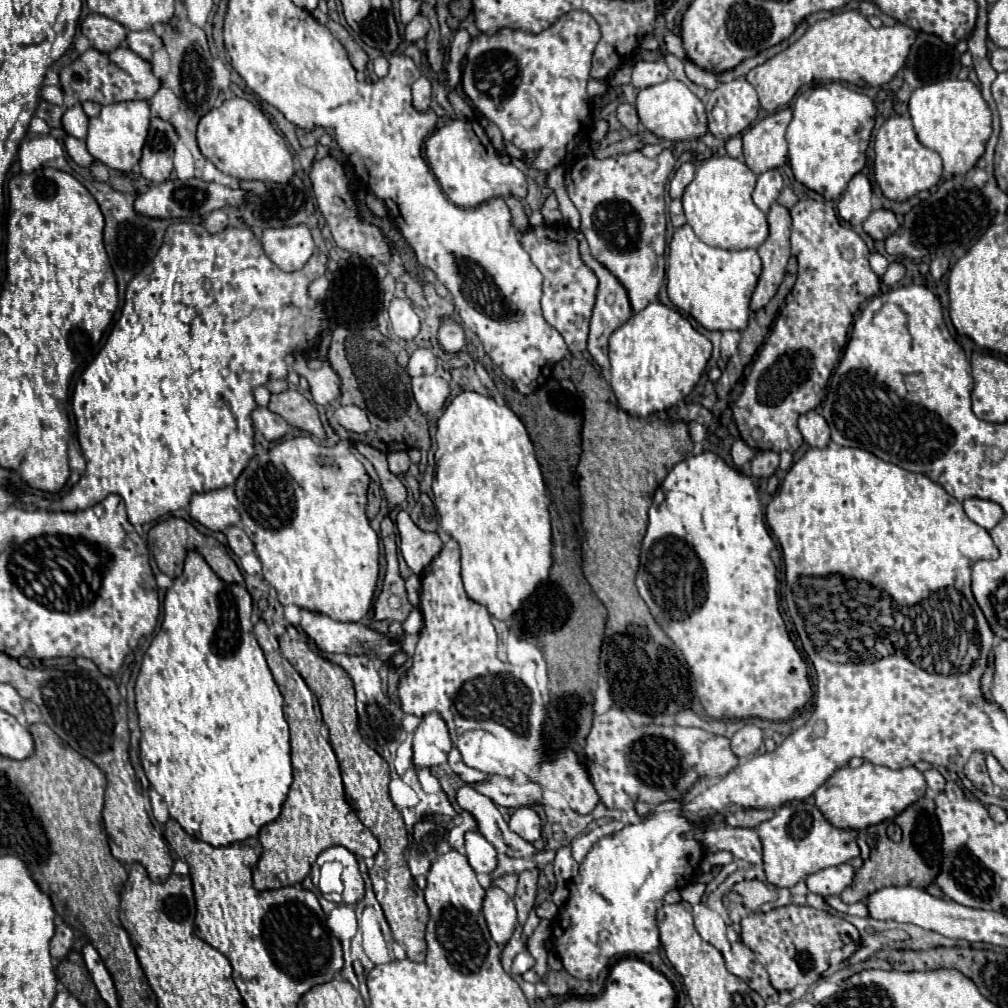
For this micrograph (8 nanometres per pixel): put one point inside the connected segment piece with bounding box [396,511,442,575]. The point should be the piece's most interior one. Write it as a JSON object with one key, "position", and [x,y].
{"position":[419,548]}

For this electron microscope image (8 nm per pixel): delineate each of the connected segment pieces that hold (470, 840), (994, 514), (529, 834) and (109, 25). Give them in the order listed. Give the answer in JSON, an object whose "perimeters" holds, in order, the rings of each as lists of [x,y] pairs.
{"perimeters":[[[[476,831],[466,833],[466,857],[476,873],[492,873],[496,869],[496,849]]],[[[976,497],[964,501],[964,511],[974,523],[984,527],[986,531],[990,531],[1004,517],[1004,511],[998,503],[976,499]]],[[[520,807],[512,813],[512,819],[510,819],[510,829],[514,833],[518,833],[522,839],[528,839],[528,841],[536,841],[540,839],[542,835],[542,821],[540,817],[536,815],[534,809],[528,809],[528,807]]],[[[96,13],[88,15],[82,21],[80,31],[88,37],[90,45],[98,51],[114,51],[122,43],[122,39],[126,39],[126,29],[120,23]]]]}

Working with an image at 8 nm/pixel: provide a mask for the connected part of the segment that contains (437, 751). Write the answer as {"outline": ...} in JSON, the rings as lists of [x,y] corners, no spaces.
{"outline":[[[438,713],[424,715],[414,731],[414,765],[418,767],[444,765],[450,749],[452,741],[446,721]]]}

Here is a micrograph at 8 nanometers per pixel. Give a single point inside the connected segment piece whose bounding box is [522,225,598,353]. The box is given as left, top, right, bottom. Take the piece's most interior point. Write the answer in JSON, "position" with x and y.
{"position":[570,285]}

